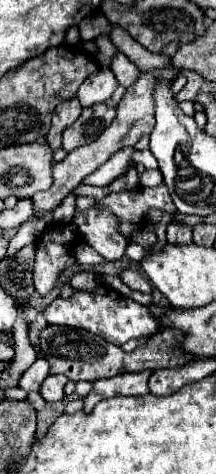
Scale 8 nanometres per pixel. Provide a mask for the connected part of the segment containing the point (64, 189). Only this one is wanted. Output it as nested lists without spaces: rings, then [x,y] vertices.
[[[140,76],[124,94],[124,98],[120,100],[120,104],[116,106],[116,118],[110,124],[110,128],[106,128],[106,132],[102,132],[102,136],[90,144],[84,144],[82,148],[76,148],[74,152],[68,152],[66,158],[62,162],[56,162],[52,168],[54,174],[54,182],[46,192],[34,194],[32,196],[32,204],[34,204],[34,212],[32,216],[44,216],[46,212],[52,212],[88,174],[92,174],[98,166],[102,166],[114,152],[118,152],[120,148],[126,146],[134,146],[138,142],[140,136],[150,134],[152,126],[154,126],[154,100],[150,96],[150,84],[146,84],[146,76]]]

